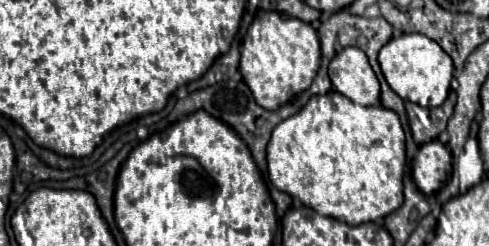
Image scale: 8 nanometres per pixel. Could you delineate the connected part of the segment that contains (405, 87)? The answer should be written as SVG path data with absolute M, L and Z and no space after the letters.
M421 33L399 35L385 43L379 51L379 65L389 87L405 101L417 103L421 107L439 107L449 95L453 79L453 61L433 39Z

